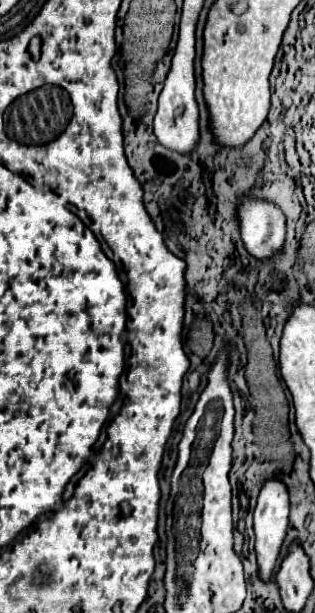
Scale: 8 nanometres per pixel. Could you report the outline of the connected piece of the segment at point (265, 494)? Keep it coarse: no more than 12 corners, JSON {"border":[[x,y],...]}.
{"border":[[266,481],[254,511],[258,577],[268,583],[288,531],[288,491]]}

